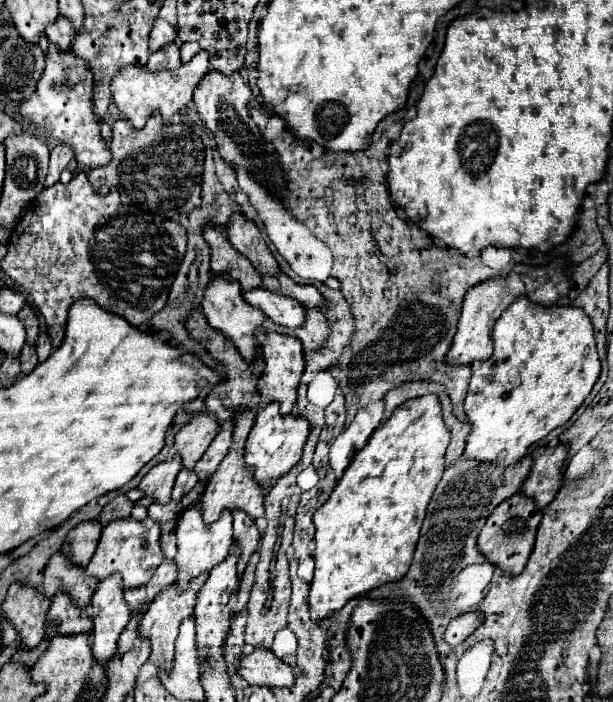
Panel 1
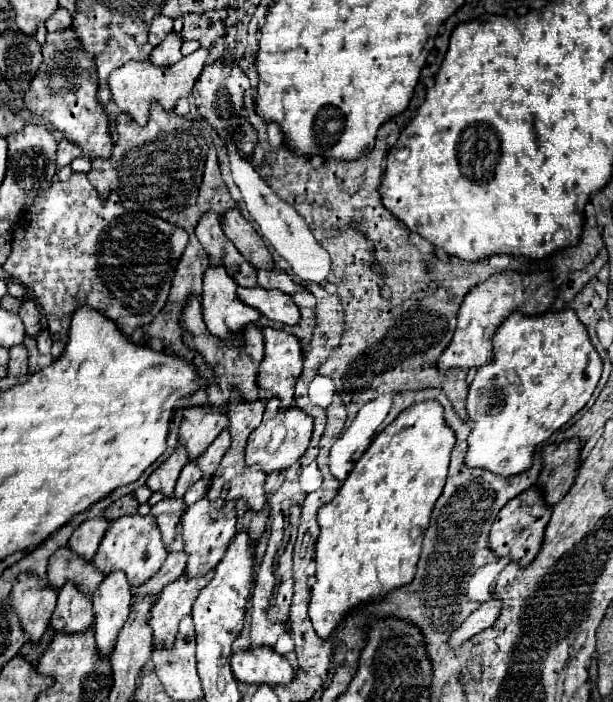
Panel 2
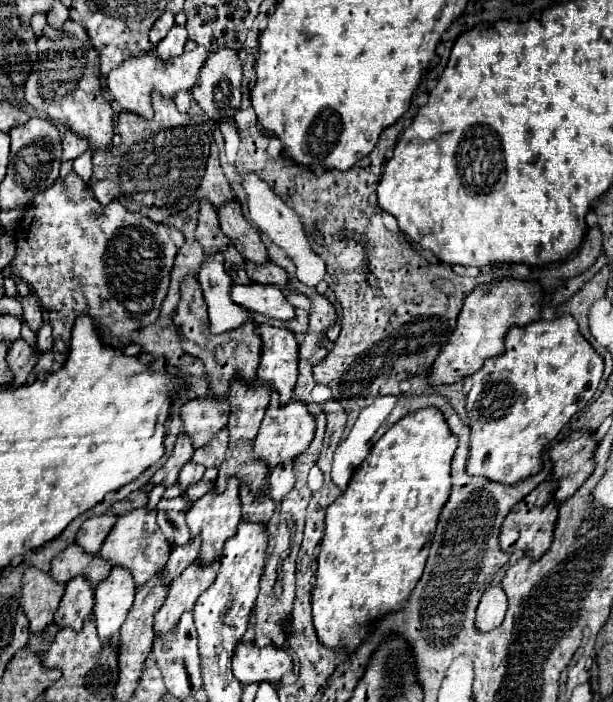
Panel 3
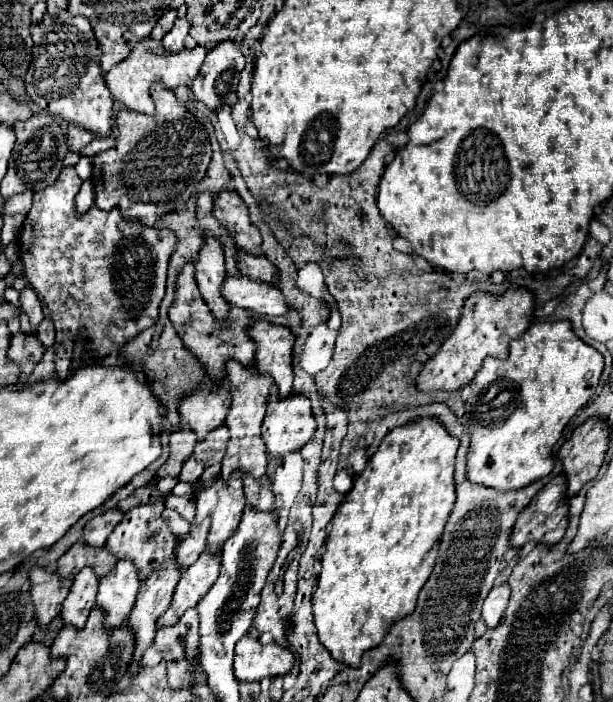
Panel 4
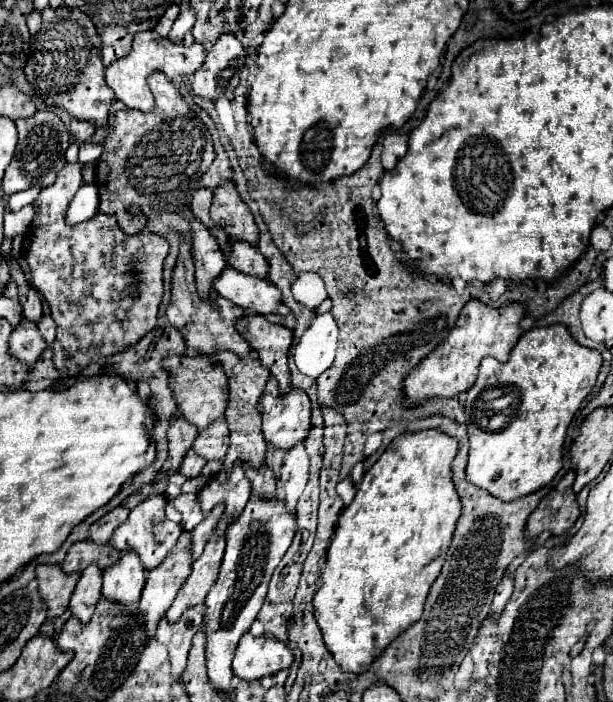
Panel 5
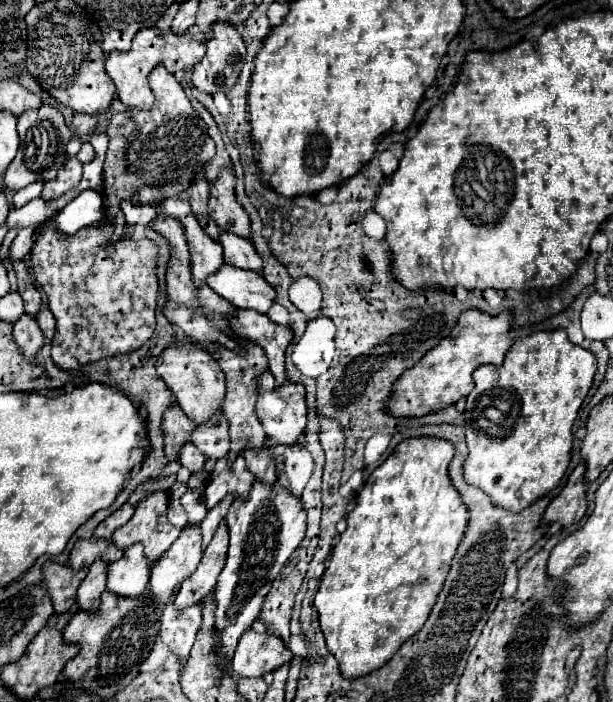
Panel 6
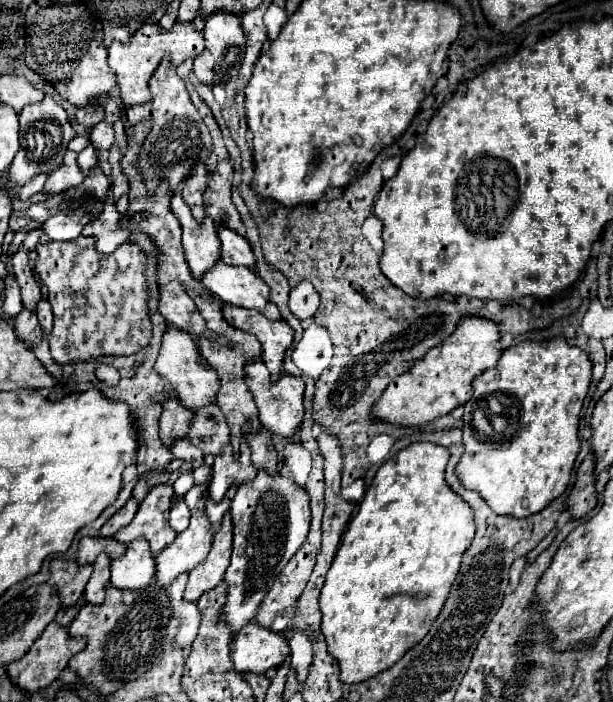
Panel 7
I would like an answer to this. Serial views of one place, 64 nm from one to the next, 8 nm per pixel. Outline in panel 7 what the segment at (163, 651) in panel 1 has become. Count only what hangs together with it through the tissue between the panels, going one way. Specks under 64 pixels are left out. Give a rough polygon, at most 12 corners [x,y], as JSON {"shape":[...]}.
{"shape":[[226,514],[206,560],[188,576],[184,602],[222,582],[232,552]]}

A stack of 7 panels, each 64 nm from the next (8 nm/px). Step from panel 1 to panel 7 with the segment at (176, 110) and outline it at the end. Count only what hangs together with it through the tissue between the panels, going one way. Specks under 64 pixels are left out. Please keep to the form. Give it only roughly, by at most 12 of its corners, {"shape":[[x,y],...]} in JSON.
{"shape":[[144,24],[108,48],[124,106],[150,100],[162,56],[172,66],[200,56],[192,24]]}

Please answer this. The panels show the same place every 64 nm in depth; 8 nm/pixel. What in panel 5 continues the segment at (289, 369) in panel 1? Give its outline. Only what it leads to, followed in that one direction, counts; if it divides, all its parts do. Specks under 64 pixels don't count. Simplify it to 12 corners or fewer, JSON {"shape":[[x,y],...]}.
{"shape":[[244,314],[236,330],[258,360],[292,390],[288,350],[292,330],[260,314]]}

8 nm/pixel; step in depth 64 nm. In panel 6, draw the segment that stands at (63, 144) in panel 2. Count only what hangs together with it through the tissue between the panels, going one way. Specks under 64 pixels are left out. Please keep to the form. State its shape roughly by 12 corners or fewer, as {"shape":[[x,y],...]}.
{"shape":[[74,114],[74,134],[88,138],[96,116]]}

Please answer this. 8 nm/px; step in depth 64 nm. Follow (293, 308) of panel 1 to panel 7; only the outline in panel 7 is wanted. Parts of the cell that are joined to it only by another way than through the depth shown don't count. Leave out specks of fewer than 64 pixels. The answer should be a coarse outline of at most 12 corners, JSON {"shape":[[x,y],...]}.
{"shape":[[218,262],[202,276],[232,306],[264,312],[268,284],[254,270]]}

